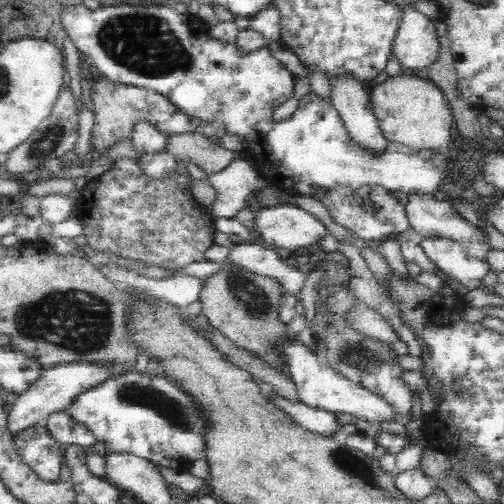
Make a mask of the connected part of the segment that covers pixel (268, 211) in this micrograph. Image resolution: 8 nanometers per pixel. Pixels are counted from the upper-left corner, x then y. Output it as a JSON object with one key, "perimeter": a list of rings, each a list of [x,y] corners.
{"perimeter":[[[292,203],[276,204],[273,207],[267,207],[255,212],[256,226],[266,242],[276,244],[284,253],[291,251],[293,248],[310,247],[313,244],[319,245],[330,233],[328,226]]]}

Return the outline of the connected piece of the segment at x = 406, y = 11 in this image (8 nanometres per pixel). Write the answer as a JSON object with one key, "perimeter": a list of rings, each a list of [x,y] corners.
{"perimeter":[[[411,4],[403,7],[402,20],[394,42],[394,57],[404,70],[428,70],[438,58],[438,35],[434,22]]]}

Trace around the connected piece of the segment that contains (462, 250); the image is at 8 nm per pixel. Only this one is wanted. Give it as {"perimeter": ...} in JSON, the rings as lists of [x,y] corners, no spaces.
{"perimeter":[[[426,238],[419,240],[426,255],[434,260],[444,273],[456,278],[468,291],[483,288],[484,278],[490,274],[487,259],[472,256],[467,247],[457,242]]]}

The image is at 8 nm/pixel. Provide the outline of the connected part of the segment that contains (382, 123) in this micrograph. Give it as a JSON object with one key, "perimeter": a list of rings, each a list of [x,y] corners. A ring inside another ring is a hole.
{"perimeter":[[[403,74],[396,78],[388,77],[373,88],[369,106],[387,142],[423,153],[445,150],[449,144],[453,120],[449,104],[441,90],[420,76]]]}

